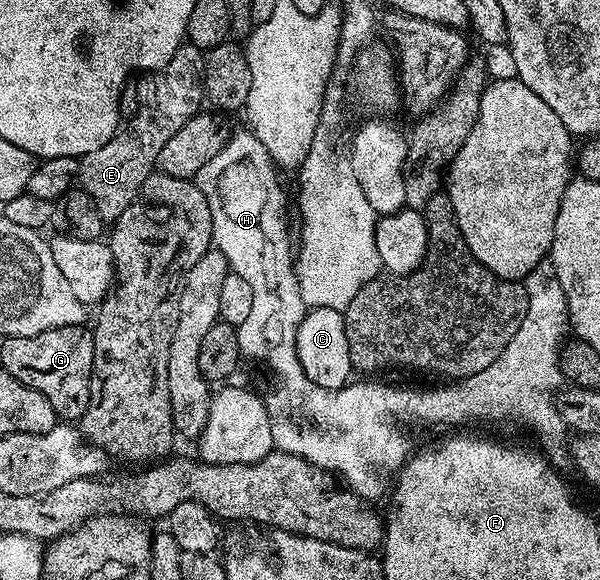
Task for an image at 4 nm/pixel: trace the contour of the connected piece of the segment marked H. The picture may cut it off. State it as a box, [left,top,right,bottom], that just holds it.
[197,131,570,503]

